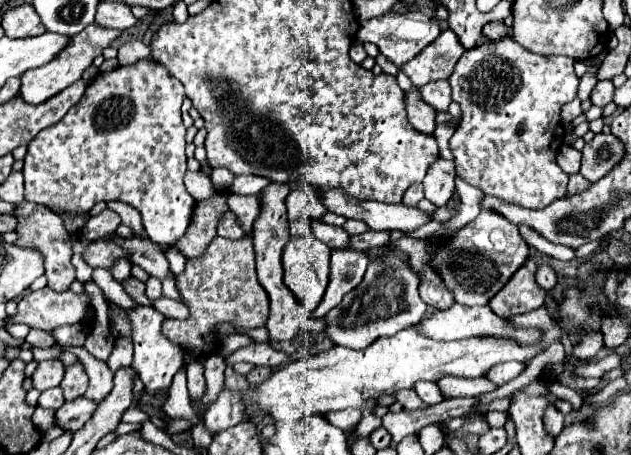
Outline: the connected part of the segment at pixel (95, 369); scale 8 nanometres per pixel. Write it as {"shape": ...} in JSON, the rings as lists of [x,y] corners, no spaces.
{"shape":[[[71,346],[64,347],[64,350],[77,355],[83,361],[83,365],[85,365],[85,371],[89,375],[89,387],[83,393],[85,399],[95,401],[95,403],[103,401],[113,389],[113,371],[107,367],[107,363],[95,359],[85,347]]]}

